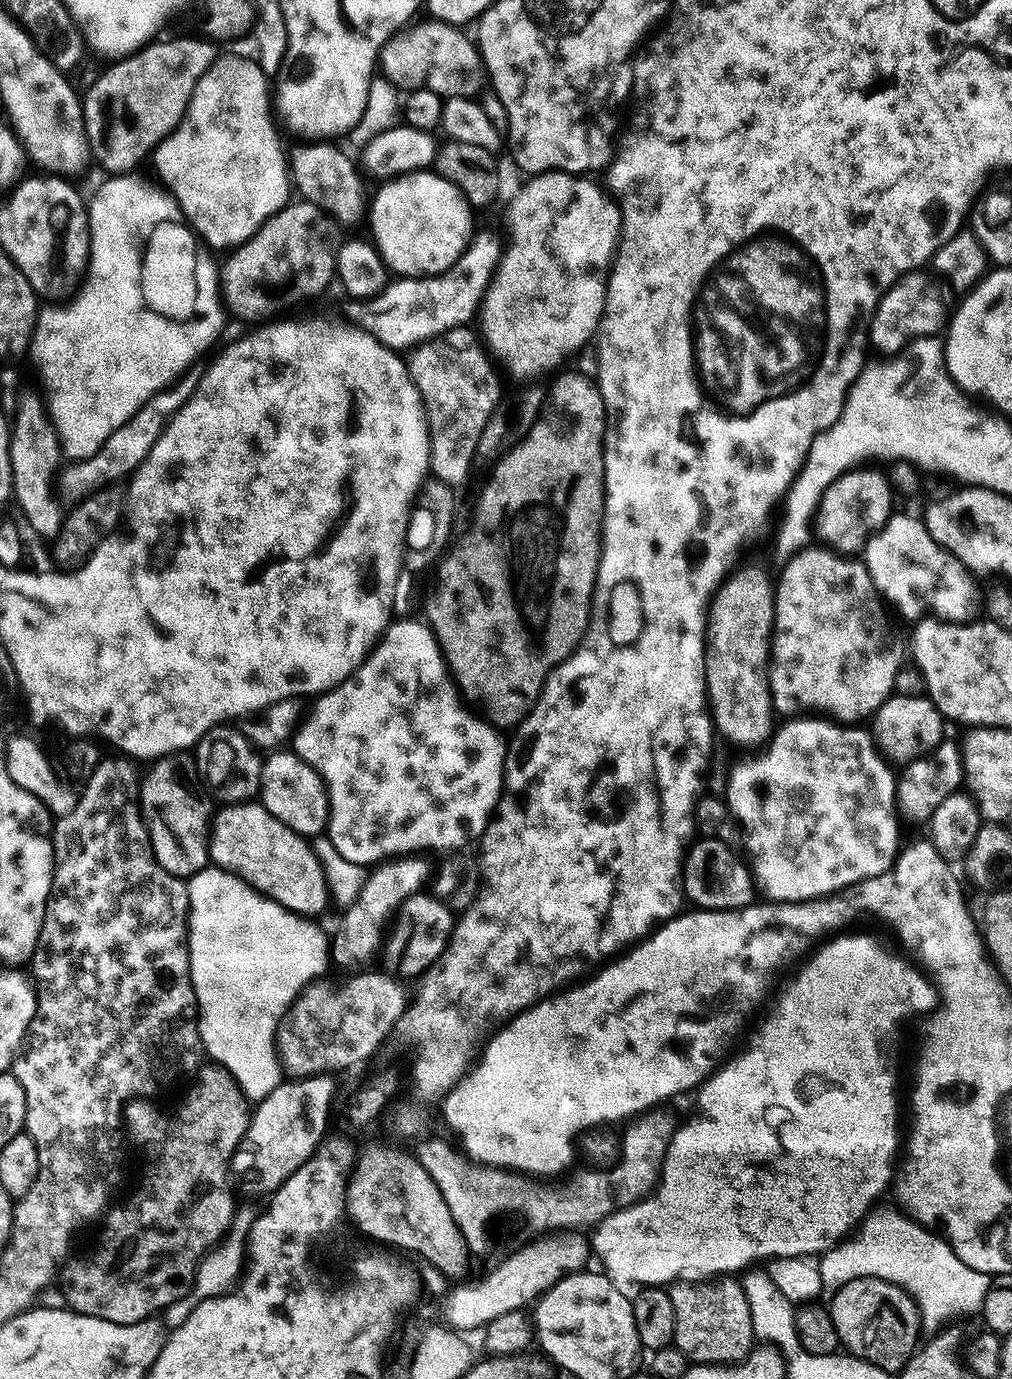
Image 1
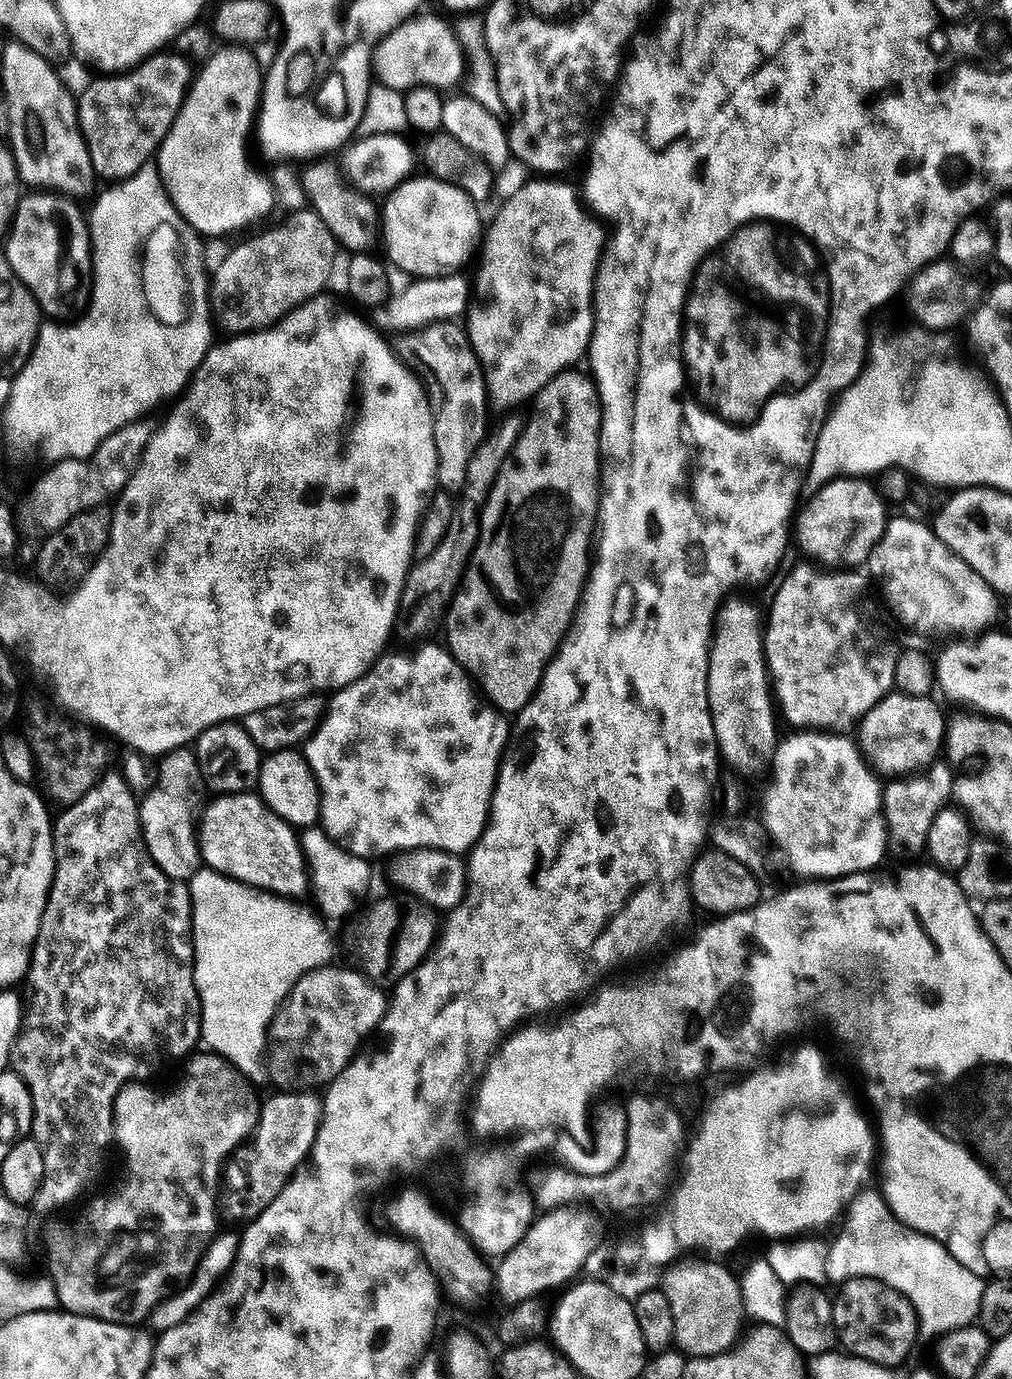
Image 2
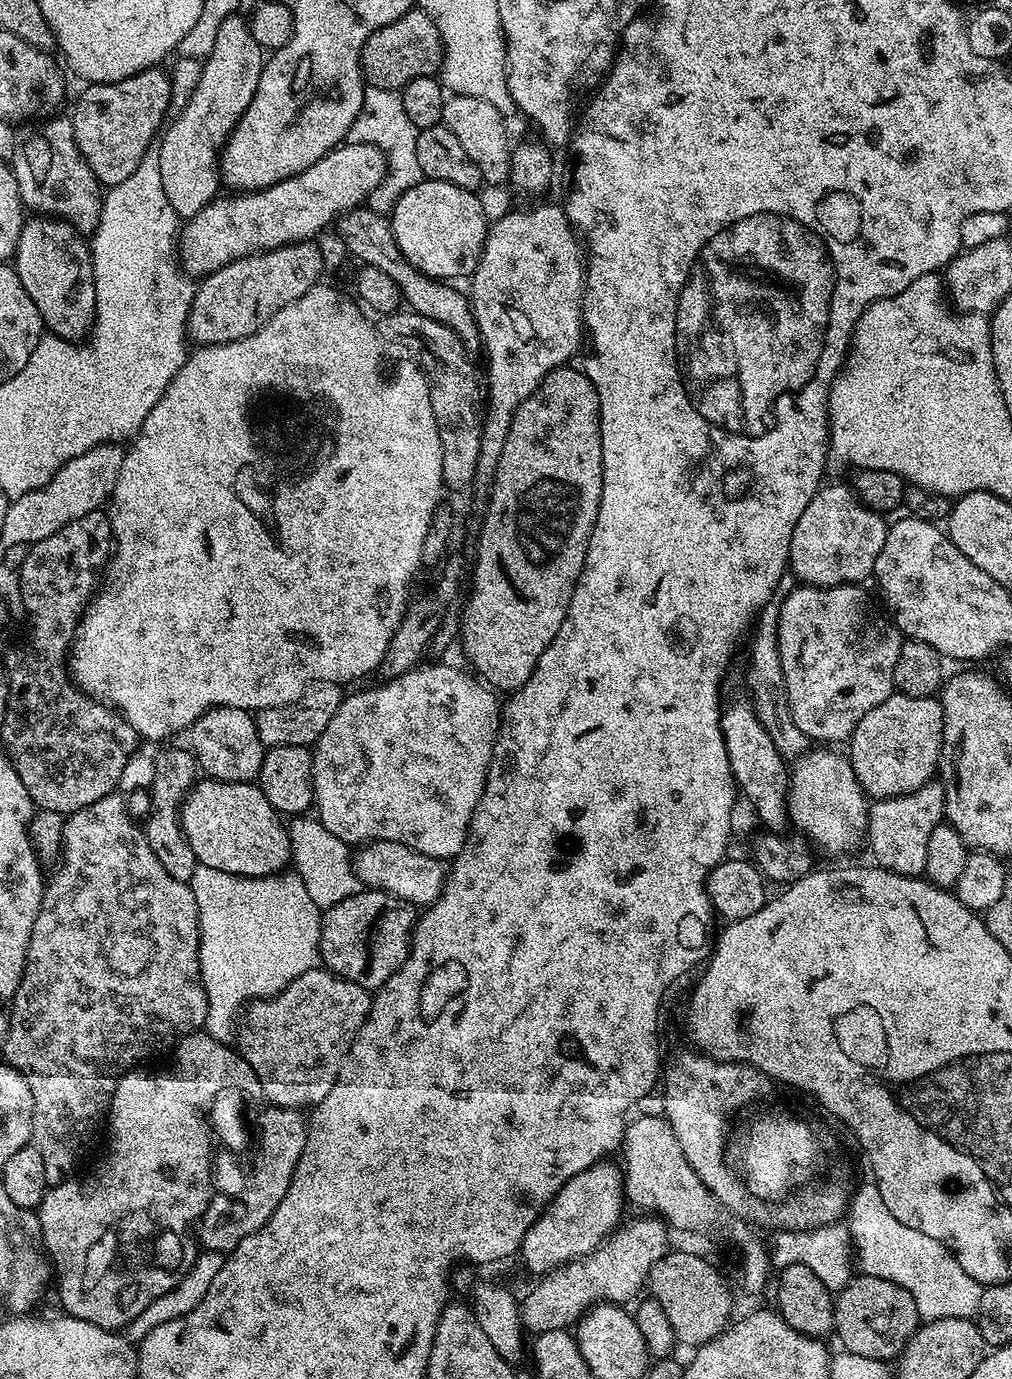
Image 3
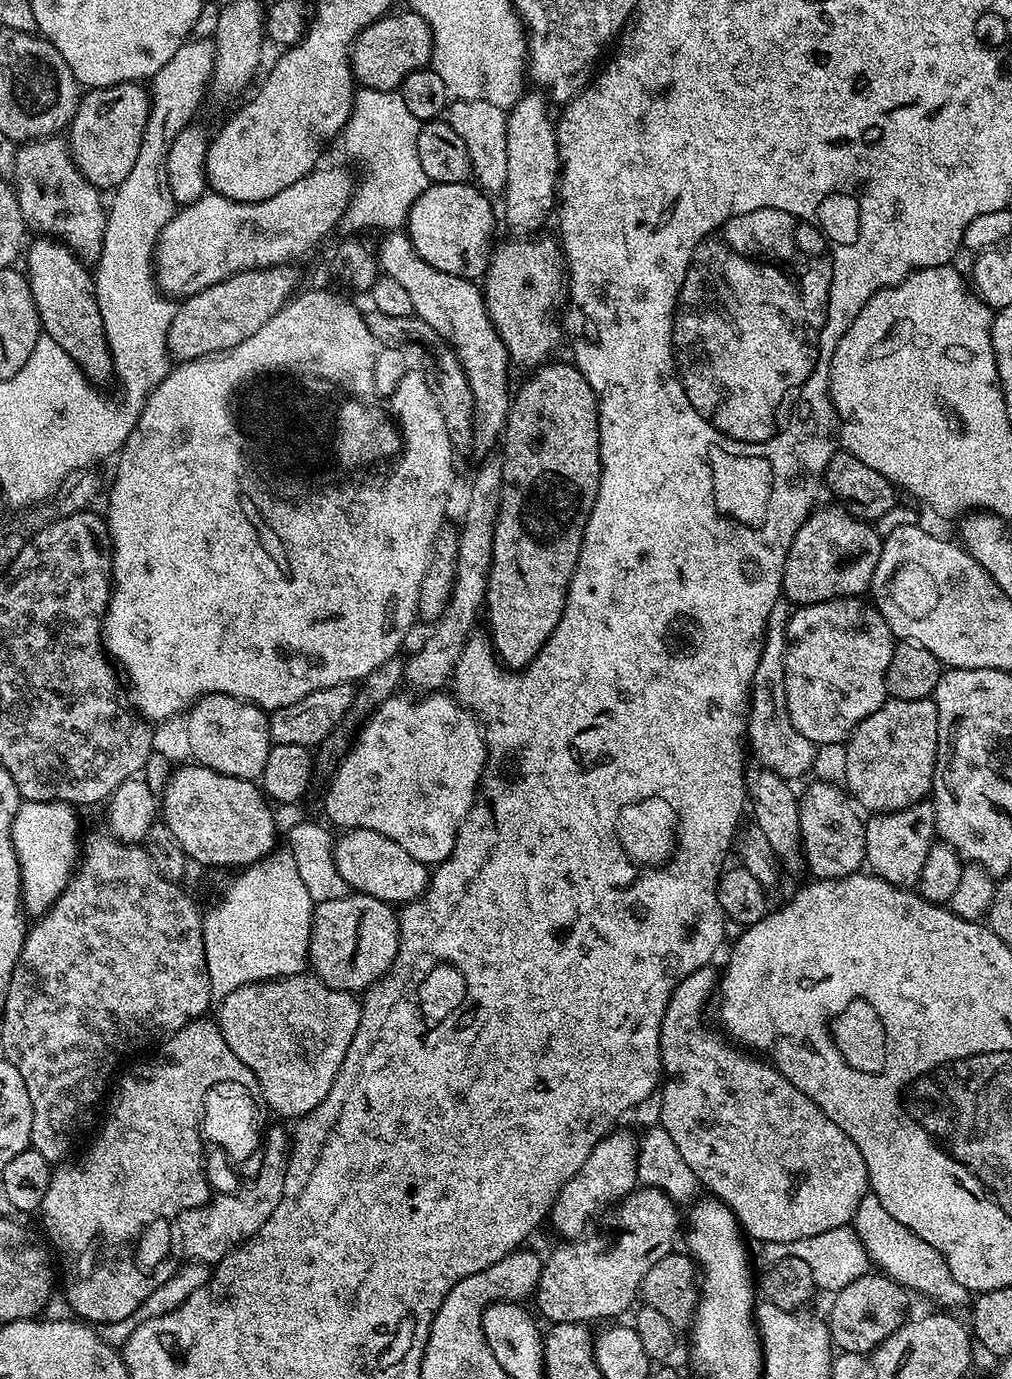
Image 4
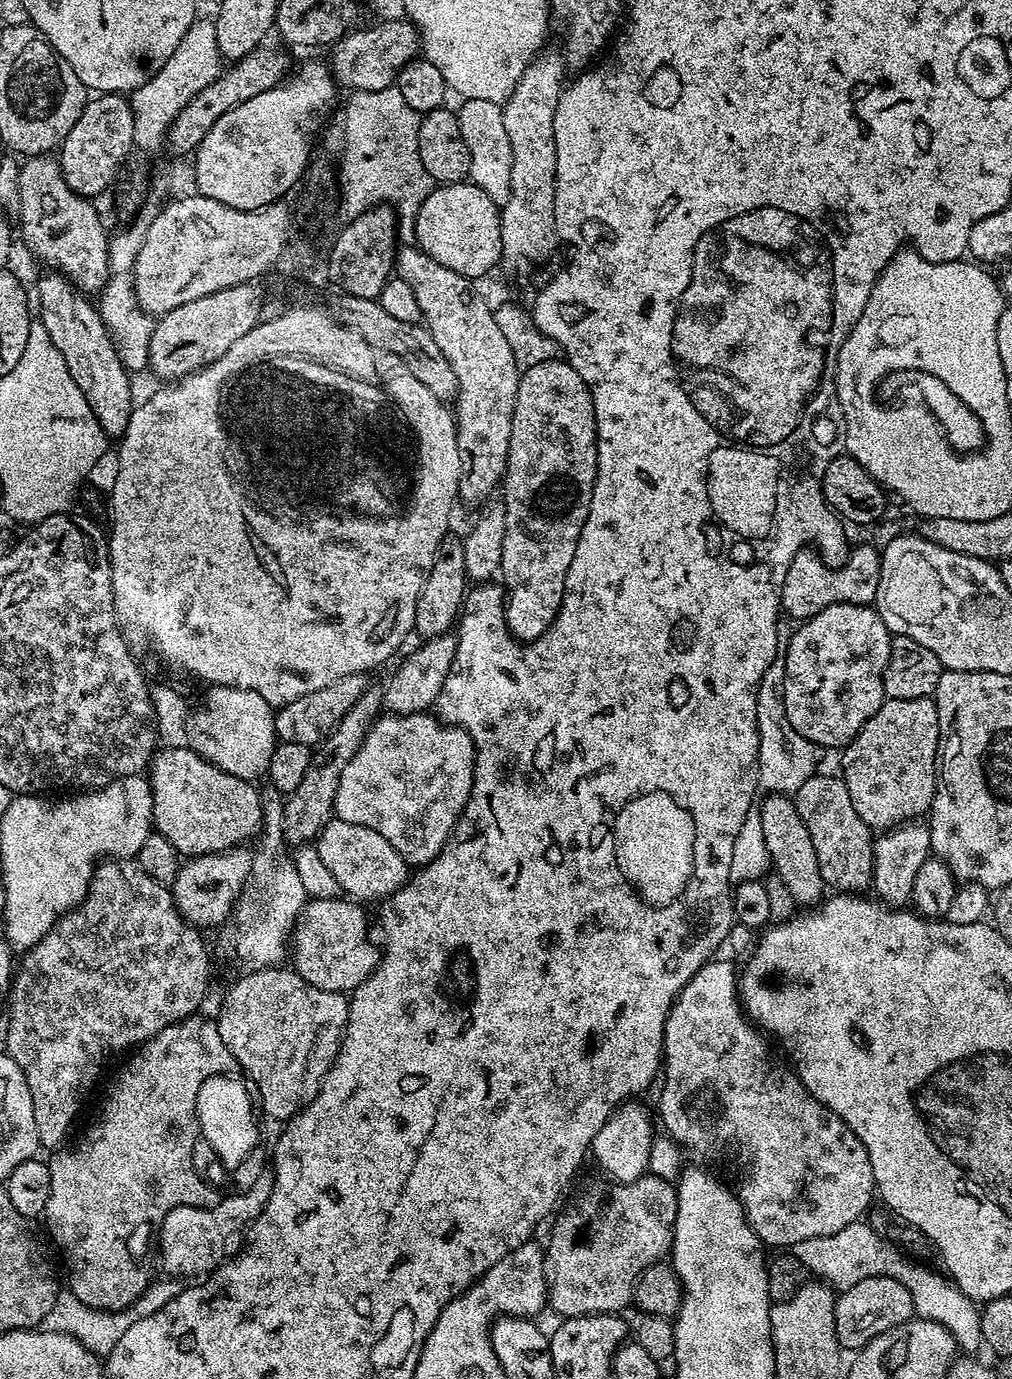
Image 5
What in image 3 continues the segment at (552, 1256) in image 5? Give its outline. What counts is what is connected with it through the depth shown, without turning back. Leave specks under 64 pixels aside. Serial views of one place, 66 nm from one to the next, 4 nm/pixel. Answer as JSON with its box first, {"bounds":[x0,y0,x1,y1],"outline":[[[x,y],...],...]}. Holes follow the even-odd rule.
{"bounds":[520,1214,670,1334],"outline":[[[652,1214],[641,1215],[641,1220],[632,1220],[628,1225],[617,1227],[612,1235],[599,1244],[589,1256],[581,1256],[579,1260],[572,1260],[568,1264],[559,1264],[551,1272],[543,1273],[540,1280],[532,1288],[528,1297],[523,1297],[520,1309],[520,1323],[523,1324],[525,1333],[539,1334],[546,1330],[558,1330],[559,1328],[571,1329],[579,1321],[580,1317],[590,1308],[597,1304],[627,1305],[628,1299],[635,1294],[639,1288],[645,1287],[650,1270],[658,1258],[669,1251],[668,1234],[670,1228],[663,1219]]]}

